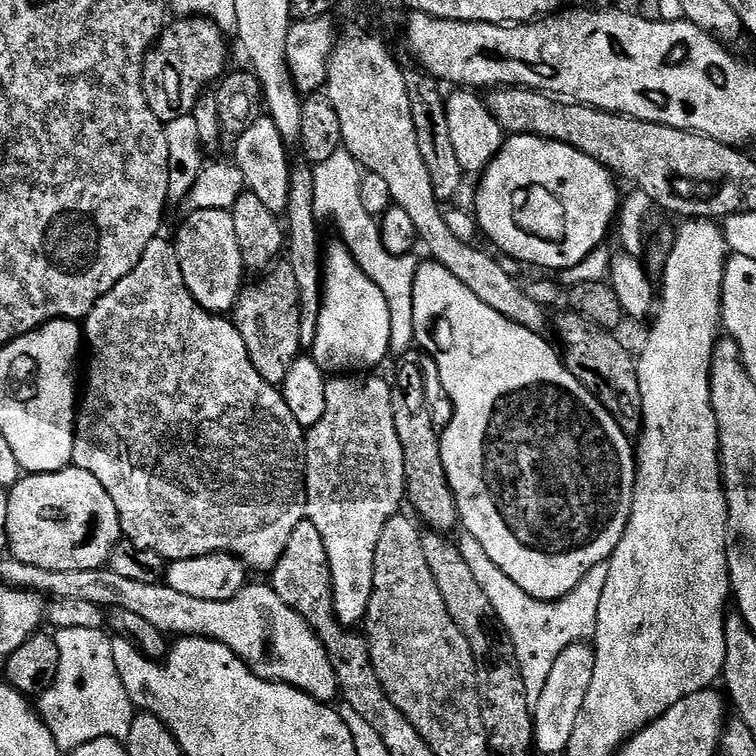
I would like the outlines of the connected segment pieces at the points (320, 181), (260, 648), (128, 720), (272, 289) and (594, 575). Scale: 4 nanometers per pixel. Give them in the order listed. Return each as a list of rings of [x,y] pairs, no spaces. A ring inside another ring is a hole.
[[[341,146],[327,162],[312,168],[314,178],[314,210],[321,221],[333,220],[340,231],[339,239],[350,250],[350,254],[358,262],[358,266],[376,283],[378,290],[386,294],[386,302],[390,306],[392,334],[390,346],[392,352],[404,352],[413,347],[416,340],[414,330],[414,284],[418,260],[415,255],[395,256],[388,253],[380,237],[380,226],[377,217],[368,213],[364,205],[364,196],[360,193],[360,163]]]
[[[109,570],[98,572],[42,572],[27,573],[29,585],[45,593],[57,592],[72,600],[96,604],[101,610],[121,608],[130,614],[139,614],[153,626],[158,626],[169,637],[201,636],[225,644],[238,659],[251,668],[252,673],[264,680],[297,688],[307,696],[321,702],[332,702],[341,691],[340,677],[333,657],[311,628],[267,583],[249,583],[237,596],[222,602],[210,602],[202,598],[190,598],[190,594],[178,594],[178,590],[161,582],[146,585],[134,582]]]
[[[71,626],[55,634],[61,671],[56,676],[56,683],[39,697],[38,711],[50,734],[54,734],[54,742],[61,753],[75,753],[83,744],[95,740],[123,737],[132,729],[134,709],[115,665],[118,652],[112,649],[113,637],[99,628]]]
[[[287,262],[277,263],[264,278],[265,280],[257,288],[245,287],[240,302],[234,309],[234,323],[246,341],[246,350],[250,354],[250,362],[254,362],[254,370],[258,370],[258,374],[262,374],[266,382],[280,386],[290,374],[290,366],[302,352],[300,339],[305,333],[300,321],[300,291],[298,290],[298,278],[294,278],[294,270]]]
[[[461,531],[459,535],[458,547],[462,558],[466,558],[466,566],[474,570],[474,578],[478,578],[478,584],[482,586],[482,590],[486,590],[486,596],[490,598],[490,602],[499,605],[501,621],[507,625],[508,636],[514,642],[516,656],[521,669],[524,669],[524,679],[527,681],[529,693],[541,693],[552,664],[578,643],[587,641],[584,639],[590,640],[595,637],[597,611],[608,581],[607,571],[603,567],[590,570],[584,581],[570,595],[564,596],[561,600],[536,600],[525,594],[514,582],[510,582],[510,578],[506,578],[506,574],[502,574],[502,570],[498,570],[498,566],[490,562],[486,550],[478,546],[478,538],[474,538],[466,531]],[[580,600],[584,603],[584,608],[578,604]],[[516,616],[519,616],[521,621],[514,623]]]

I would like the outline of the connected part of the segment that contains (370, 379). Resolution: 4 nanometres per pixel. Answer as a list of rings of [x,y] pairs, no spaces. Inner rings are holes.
[[[340,374],[327,381],[324,401],[326,410],[322,418],[306,432],[306,516],[318,530],[326,546],[332,575],[333,607],[337,620],[345,626],[363,625],[372,601],[378,542],[386,524],[401,511],[400,503],[405,503],[408,486],[404,451],[396,425],[394,388],[386,381],[379,380],[376,374]]]

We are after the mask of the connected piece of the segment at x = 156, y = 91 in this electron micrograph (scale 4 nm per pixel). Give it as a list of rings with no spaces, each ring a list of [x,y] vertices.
[[[202,16],[174,20],[165,27],[144,60],[146,102],[162,122],[191,117],[195,104],[225,75],[229,67],[228,44],[224,41],[227,40],[226,33],[215,22]]]

